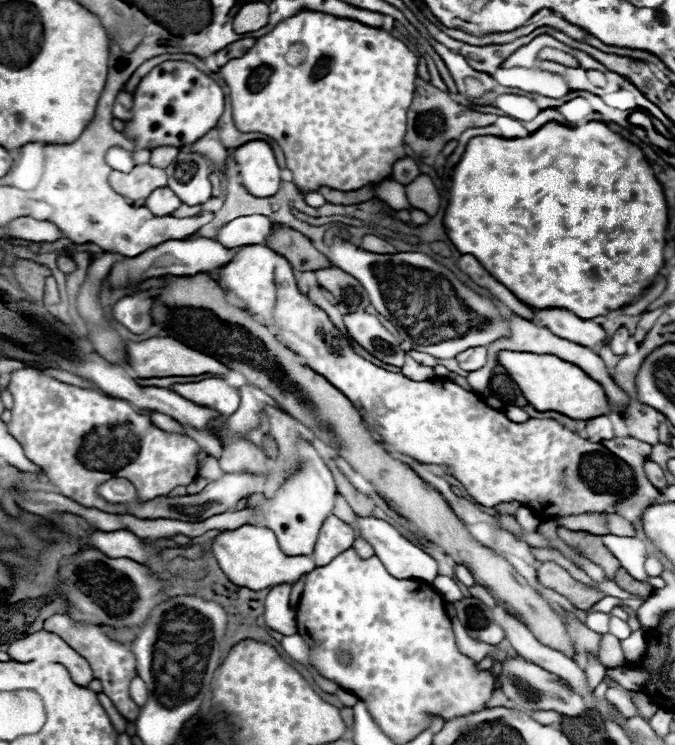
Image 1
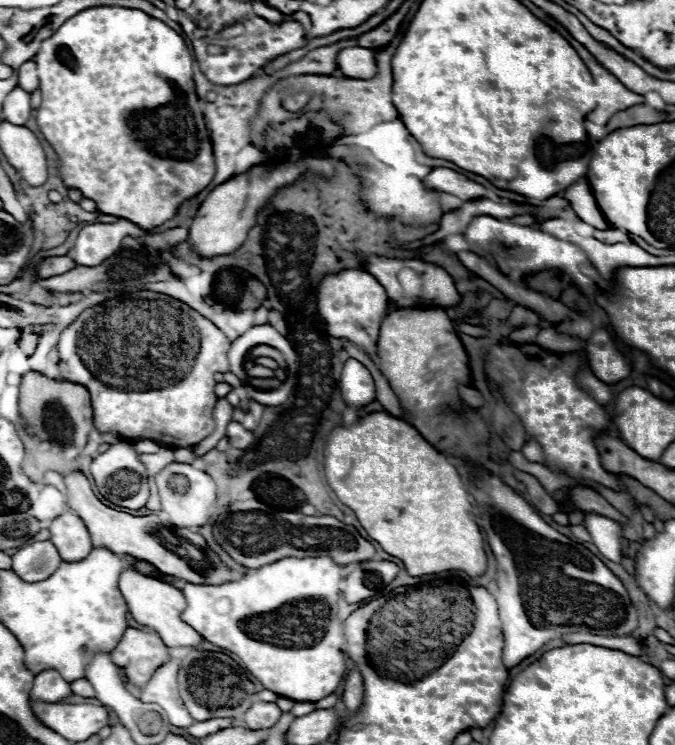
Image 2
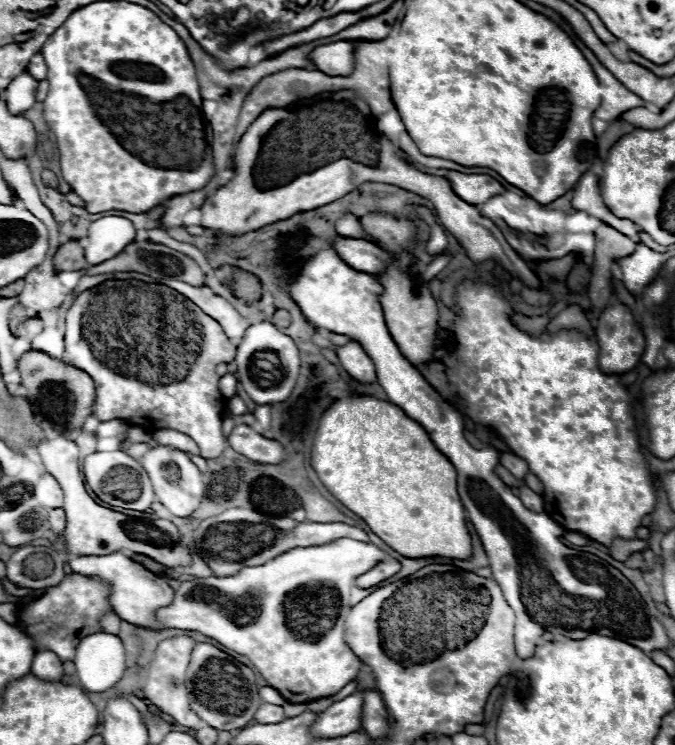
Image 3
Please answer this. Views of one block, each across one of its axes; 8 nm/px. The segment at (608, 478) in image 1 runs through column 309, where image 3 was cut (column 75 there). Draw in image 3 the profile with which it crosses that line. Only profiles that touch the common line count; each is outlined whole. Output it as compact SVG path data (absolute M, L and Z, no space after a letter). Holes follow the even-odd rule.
M106 280L86 292L82 292L76 302L70 306L68 314L66 314L66 362L88 372L94 382L96 382L96 400L94 400L94 412L96 416L106 422L106 420L130 420L130 424L138 424L144 428L172 428L178 430L186 436L190 436L198 446L200 446L200 454L204 458L218 458L224 448L226 448L226 440L222 434L222 414L226 412L226 402L224 396L218 390L218 380L220 376L216 374L216 366L222 362L232 362L234 354L236 354L236 346L226 338L222 326L208 318L208 314L204 314L194 302L188 302L188 298L184 298L180 292L164 286L164 284L152 284L152 282L142 282L142 280Z

